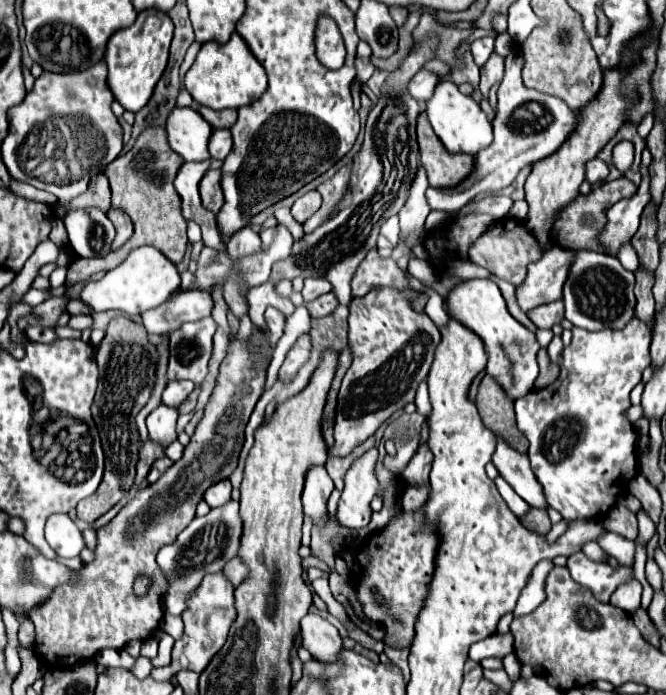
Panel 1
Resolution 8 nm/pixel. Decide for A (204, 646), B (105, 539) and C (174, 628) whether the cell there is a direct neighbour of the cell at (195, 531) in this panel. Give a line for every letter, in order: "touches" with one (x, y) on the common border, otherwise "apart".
A: touches (198, 588)
B: touches (160, 568)
C: touches (173, 615)

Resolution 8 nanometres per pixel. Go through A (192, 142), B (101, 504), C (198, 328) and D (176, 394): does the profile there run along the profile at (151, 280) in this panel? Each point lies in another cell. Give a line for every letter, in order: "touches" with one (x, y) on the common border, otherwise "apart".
A: apart
B: touches (128, 315)
C: apart
D: apart

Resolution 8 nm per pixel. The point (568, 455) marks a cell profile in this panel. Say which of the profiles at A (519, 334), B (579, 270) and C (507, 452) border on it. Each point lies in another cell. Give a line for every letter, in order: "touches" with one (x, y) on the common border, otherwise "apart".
A: touches (525, 394)
B: touches (602, 328)
C: touches (537, 480)

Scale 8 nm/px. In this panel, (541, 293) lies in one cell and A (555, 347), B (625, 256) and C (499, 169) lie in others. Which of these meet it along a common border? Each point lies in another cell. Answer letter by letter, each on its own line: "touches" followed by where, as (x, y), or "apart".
A: apart
B: apart
C: apart

